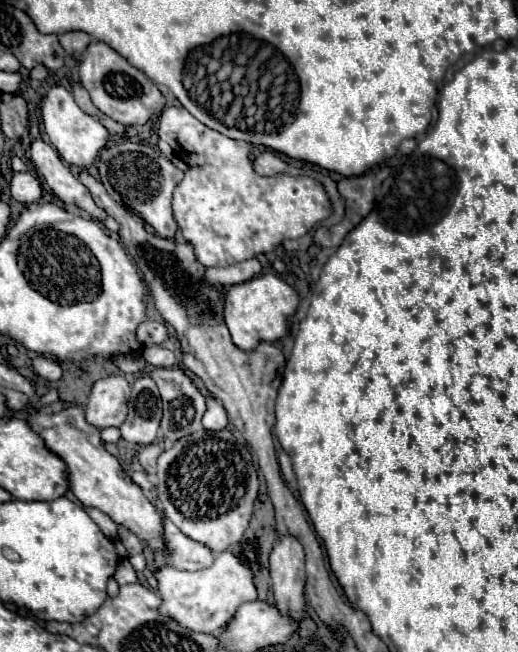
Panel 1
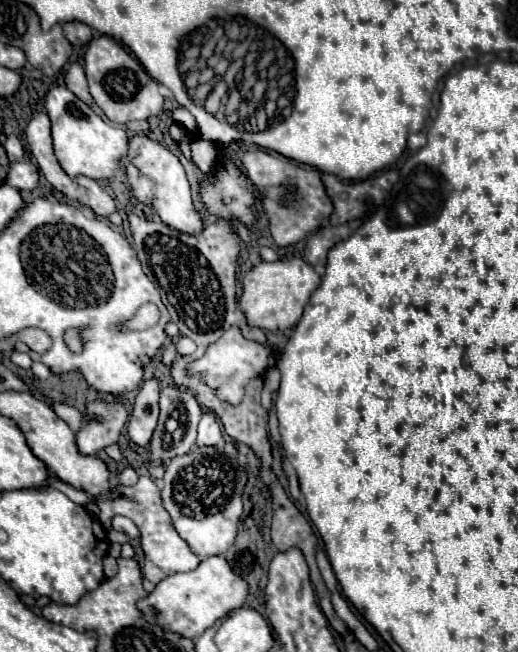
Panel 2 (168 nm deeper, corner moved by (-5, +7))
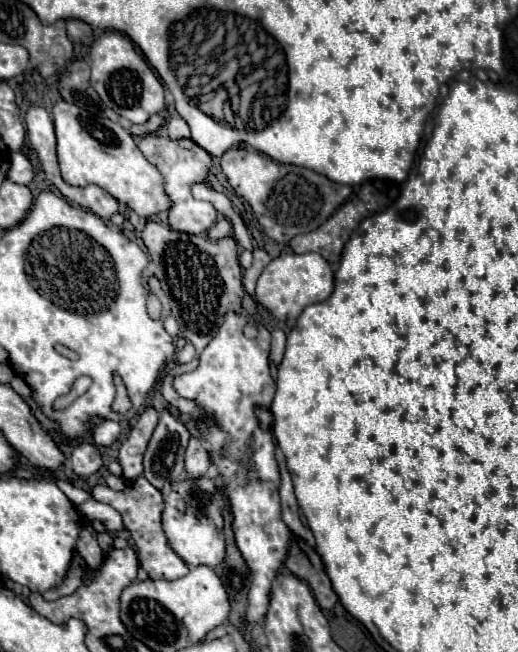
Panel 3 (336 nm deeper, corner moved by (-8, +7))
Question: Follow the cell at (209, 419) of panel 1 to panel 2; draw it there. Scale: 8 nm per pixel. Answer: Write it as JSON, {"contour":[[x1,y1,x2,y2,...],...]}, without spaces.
{"contour":[[204,412,202,420,198,424,196,444,198,446,218,446,220,442,222,442,220,422,216,420,216,416,212,416,212,412]]}

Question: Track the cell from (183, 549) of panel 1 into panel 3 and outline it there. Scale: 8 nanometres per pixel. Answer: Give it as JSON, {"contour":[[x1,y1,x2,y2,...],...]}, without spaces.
{"contour":[[145,476,135,478,125,490,113,490,113,488,107,488,107,484,99,484,91,490,91,496,121,512,125,528,131,532,137,544,137,556,139,556,141,568,147,570,151,580,177,580,189,572,189,566,183,564,183,560,167,544,167,536,163,532,161,516,159,516,159,510,163,510,163,494]]}

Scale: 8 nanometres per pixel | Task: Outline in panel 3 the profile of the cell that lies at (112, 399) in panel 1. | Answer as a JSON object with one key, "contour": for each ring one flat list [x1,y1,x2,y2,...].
{"contour":[[81,440,73,454,71,454,71,464,73,464,73,470,75,474,79,476,91,476,93,472,97,472,103,464,103,454,99,450,99,446,95,446,93,442,89,440]]}

